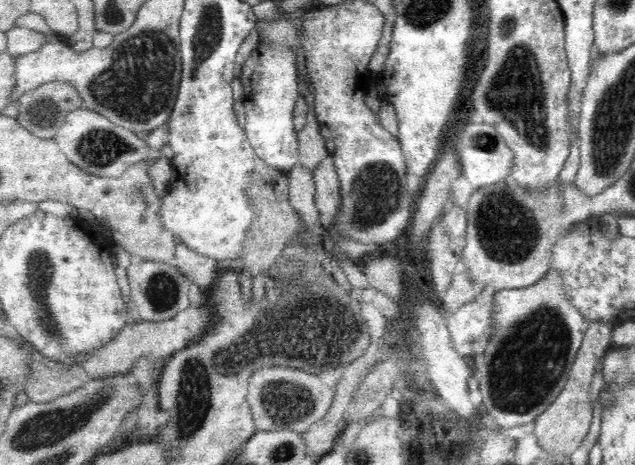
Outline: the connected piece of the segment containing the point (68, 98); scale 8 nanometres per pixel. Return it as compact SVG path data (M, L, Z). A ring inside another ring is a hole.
M57 80L24 92L16 101L16 105L20 110L16 121L22 127L40 138L52 139L66 120L65 116L68 116L68 113L72 110L82 107L83 102L78 89L70 81Z

